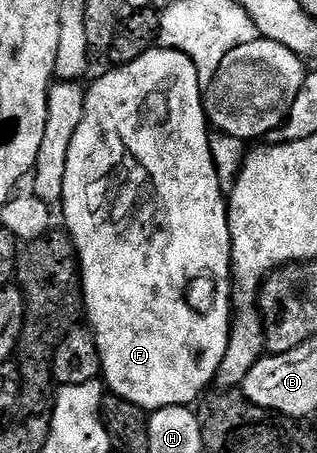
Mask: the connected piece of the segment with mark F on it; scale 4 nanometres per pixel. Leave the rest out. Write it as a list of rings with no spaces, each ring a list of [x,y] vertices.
[[[156,46],[141,54],[141,58],[112,67],[110,70],[112,72],[105,73],[100,80],[93,81],[86,89],[84,118],[69,144],[61,204],[63,220],[67,223],[65,231],[75,243],[75,253],[79,256],[85,320],[91,333],[95,335],[97,350],[101,354],[102,383],[114,395],[125,402],[133,402],[133,406],[142,408],[150,414],[158,408],[194,405],[208,391],[207,386],[216,383],[219,367],[225,358],[225,350],[231,341],[233,319],[228,199],[225,197],[224,185],[219,183],[217,166],[214,165],[213,154],[210,152],[209,121],[207,112],[203,109],[204,89],[199,85],[197,68],[185,53]]]

